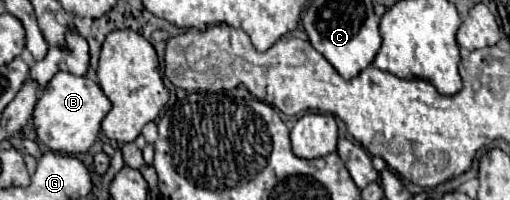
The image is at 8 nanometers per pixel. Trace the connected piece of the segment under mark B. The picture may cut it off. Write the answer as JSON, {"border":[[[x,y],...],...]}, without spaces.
{"border":[[[59,71],[49,81],[43,95],[39,97],[33,113],[33,121],[37,125],[39,139],[51,151],[75,155],[75,153],[85,153],[95,143],[101,131],[101,121],[109,113],[109,109],[111,109],[111,101],[105,97],[99,83],[87,77],[77,77],[77,75]]]}

